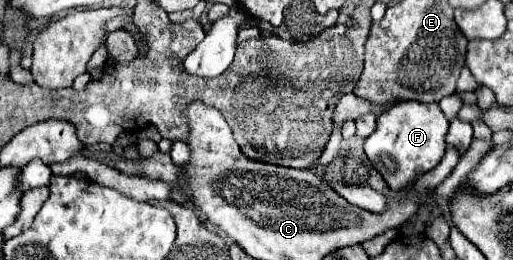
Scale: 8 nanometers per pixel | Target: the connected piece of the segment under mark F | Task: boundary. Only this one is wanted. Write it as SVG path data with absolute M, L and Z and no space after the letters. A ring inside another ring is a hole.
M398 101L378 117L376 131L364 143L364 153L370 159L370 163L374 165L374 169L384 177L388 187L392 191L402 191L408 185L412 185L416 181L416 177L420 177L422 173L428 173L430 169L434 169L442 161L442 157L446 153L446 141L444 141L446 131L448 131L448 119L444 117L438 103Z

